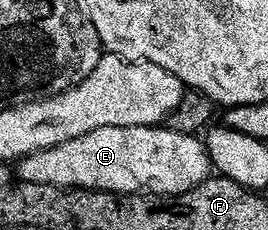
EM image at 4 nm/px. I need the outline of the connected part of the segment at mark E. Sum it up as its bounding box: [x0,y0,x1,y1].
[18,127,212,197]

